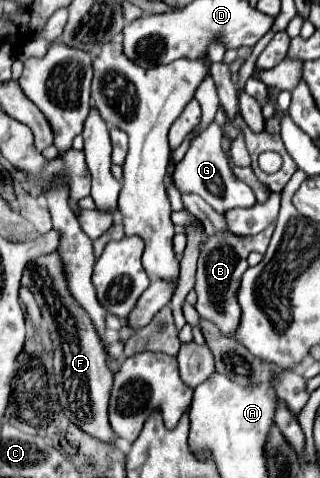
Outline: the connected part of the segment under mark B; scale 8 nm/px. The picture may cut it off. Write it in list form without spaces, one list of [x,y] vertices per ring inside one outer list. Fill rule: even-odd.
[[[271,223],[265,231],[261,231],[255,237],[235,237],[231,233],[217,233],[213,237],[205,239],[205,245],[201,247],[199,253],[199,263],[197,263],[197,313],[199,317],[209,317],[209,321],[215,321],[215,325],[229,337],[233,329],[237,329],[237,321],[241,319],[241,309],[237,305],[237,285],[241,283],[241,277],[245,273],[247,265],[247,255],[252,251],[264,254],[269,245],[271,236],[275,229],[275,223]]]

